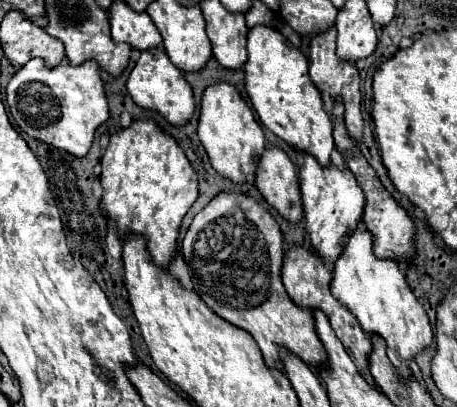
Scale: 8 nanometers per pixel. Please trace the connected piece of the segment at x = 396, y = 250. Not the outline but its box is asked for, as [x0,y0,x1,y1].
[333,98,415,260]

